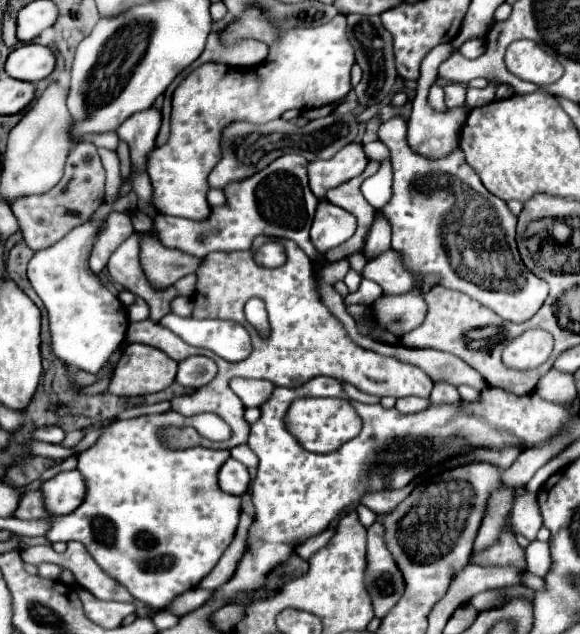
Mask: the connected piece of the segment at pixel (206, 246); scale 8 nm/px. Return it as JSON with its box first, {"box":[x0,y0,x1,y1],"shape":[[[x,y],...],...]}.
{"box":[154,153,322,263],"shape":[[[288,153],[272,161],[262,171],[232,181],[224,187],[226,203],[220,207],[214,207],[208,221],[190,221],[182,217],[170,217],[170,215],[156,215],[154,217],[154,231],[166,247],[186,251],[196,257],[206,257],[214,251],[240,251],[248,249],[258,235],[268,237],[280,237],[280,239],[292,239],[300,249],[304,249],[306,255],[314,255],[314,261],[322,263],[322,255],[314,251],[310,243],[310,225],[312,215],[316,211],[318,199],[308,187],[308,175],[306,175],[308,161],[296,153]]]}

